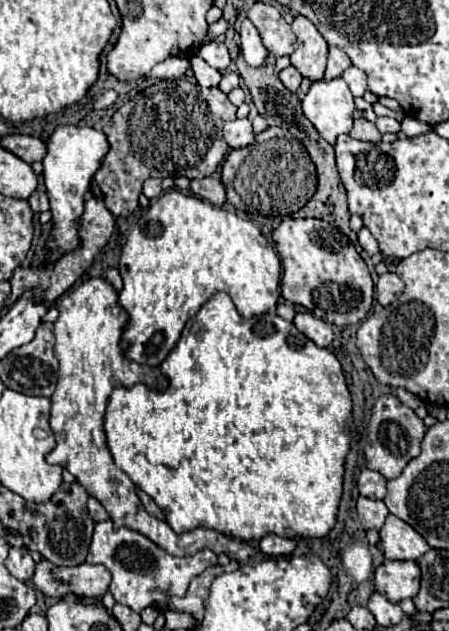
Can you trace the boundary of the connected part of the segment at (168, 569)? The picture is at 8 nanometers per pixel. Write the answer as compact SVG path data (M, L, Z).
M110 519L96 523L86 561L102 563L108 567L108 571L112 573L110 593L114 595L116 603L126 605L136 613L140 613L146 607L156 607L164 611L168 607L170 597L184 597L194 577L198 577L208 567L218 565L218 557L210 549L202 549L190 557L174 557L138 531L126 527L114 529Z

